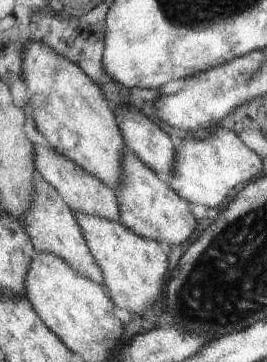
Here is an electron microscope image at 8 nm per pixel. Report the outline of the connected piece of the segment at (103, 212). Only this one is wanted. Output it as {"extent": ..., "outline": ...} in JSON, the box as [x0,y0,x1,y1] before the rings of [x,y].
{"extent":[33,142,120,221],"outline":[[[33,142],[34,147],[34,169],[36,174],[41,176],[46,183],[50,183],[61,195],[62,201],[68,205],[73,213],[86,213],[86,215],[98,215],[102,219],[110,221],[120,221],[120,205],[116,199],[115,191],[110,189],[106,183],[102,183],[78,167],[78,163],[66,159],[62,153],[56,149],[41,146],[38,142]]]}

